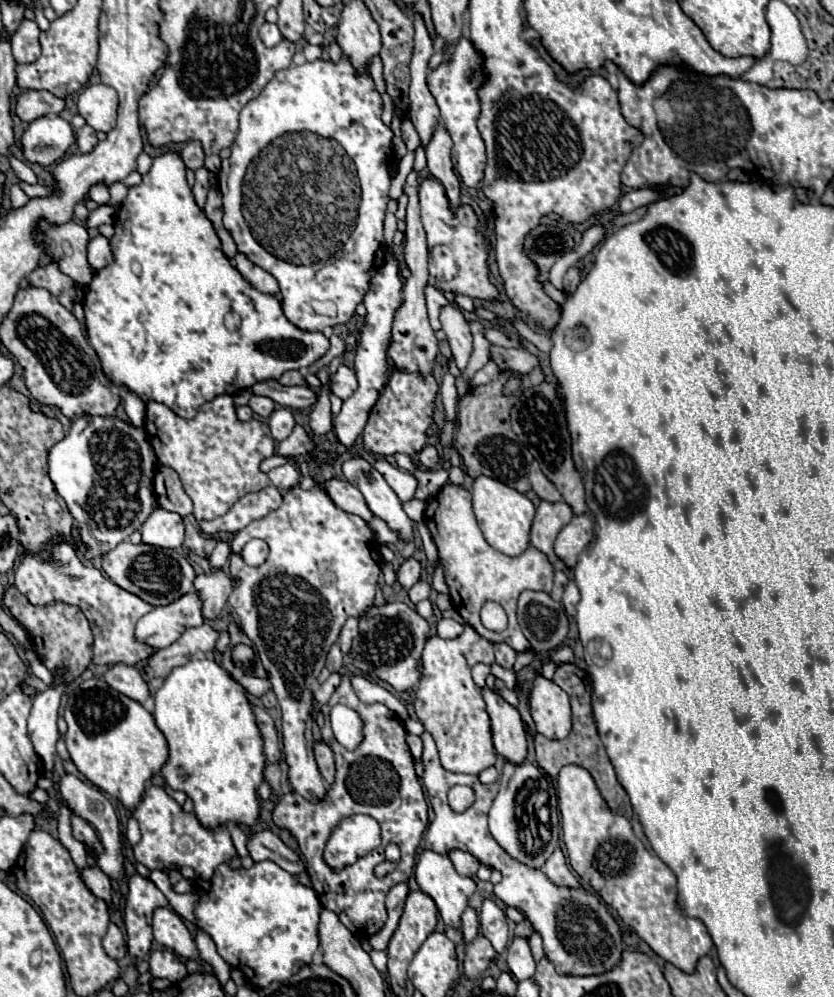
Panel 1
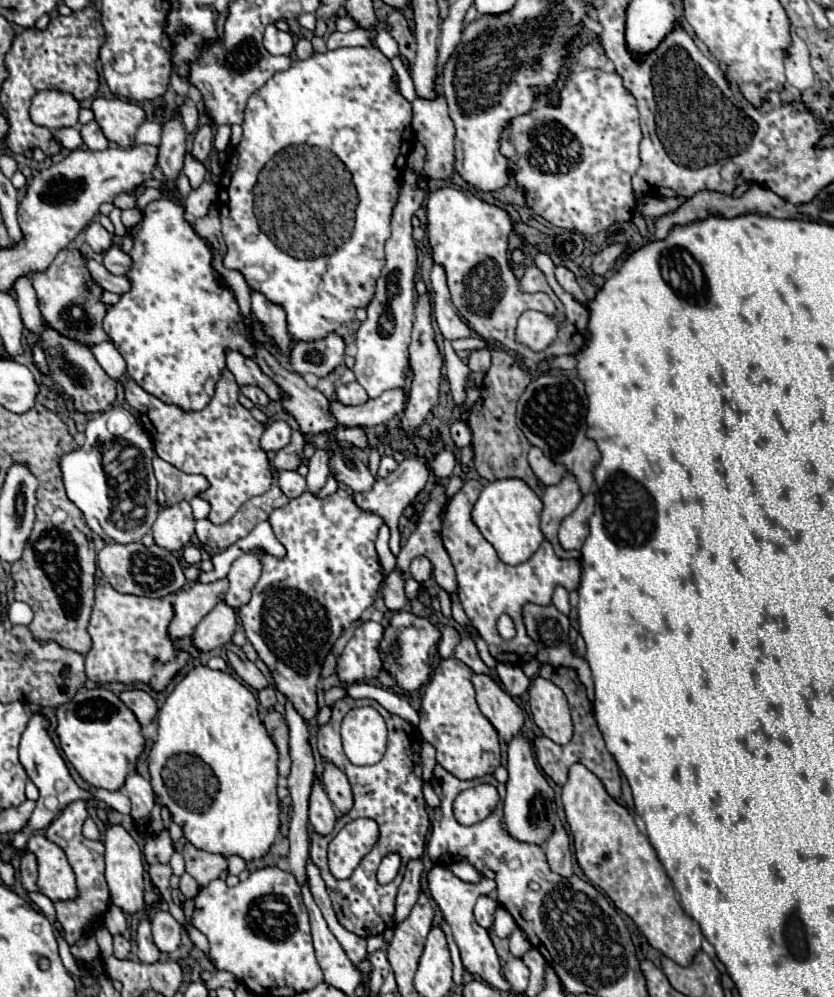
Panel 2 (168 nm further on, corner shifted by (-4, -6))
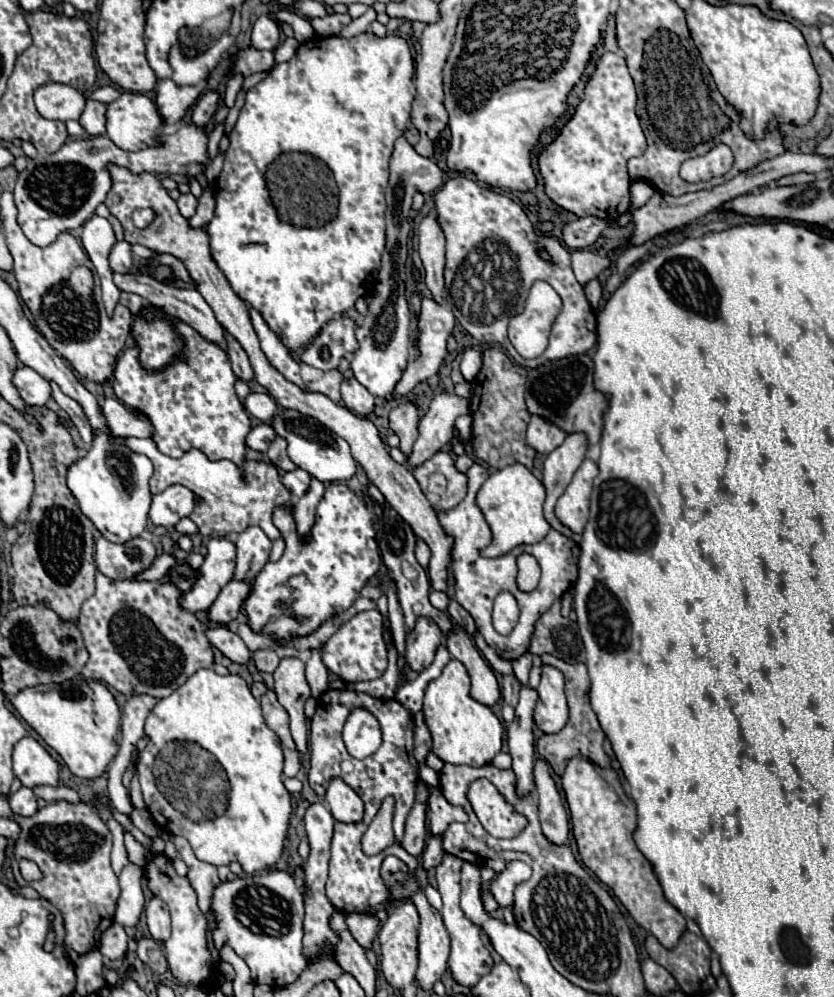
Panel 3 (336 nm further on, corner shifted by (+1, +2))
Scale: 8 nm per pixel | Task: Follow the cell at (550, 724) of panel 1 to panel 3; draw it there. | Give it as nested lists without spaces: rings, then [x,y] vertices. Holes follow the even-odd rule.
[[[542,664],[542,680],[538,686],[538,702],[534,708],[534,722],[544,734],[556,734],[568,720],[568,706],[564,694],[564,674]]]

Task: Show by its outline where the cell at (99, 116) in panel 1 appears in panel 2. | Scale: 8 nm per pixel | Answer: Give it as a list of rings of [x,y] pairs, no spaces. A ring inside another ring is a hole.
[[[95,98],[91,104],[95,122],[101,126],[107,140],[117,142],[121,148],[129,148],[137,126],[145,120],[145,112],[133,104],[119,98]]]

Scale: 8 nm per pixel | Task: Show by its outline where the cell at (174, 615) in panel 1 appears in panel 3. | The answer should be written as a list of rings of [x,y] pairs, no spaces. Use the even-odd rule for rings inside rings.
[[[212,538],[206,548],[208,554],[200,568],[200,578],[190,592],[182,594],[182,606],[190,612],[208,610],[222,586],[234,578],[234,542],[230,538]]]

